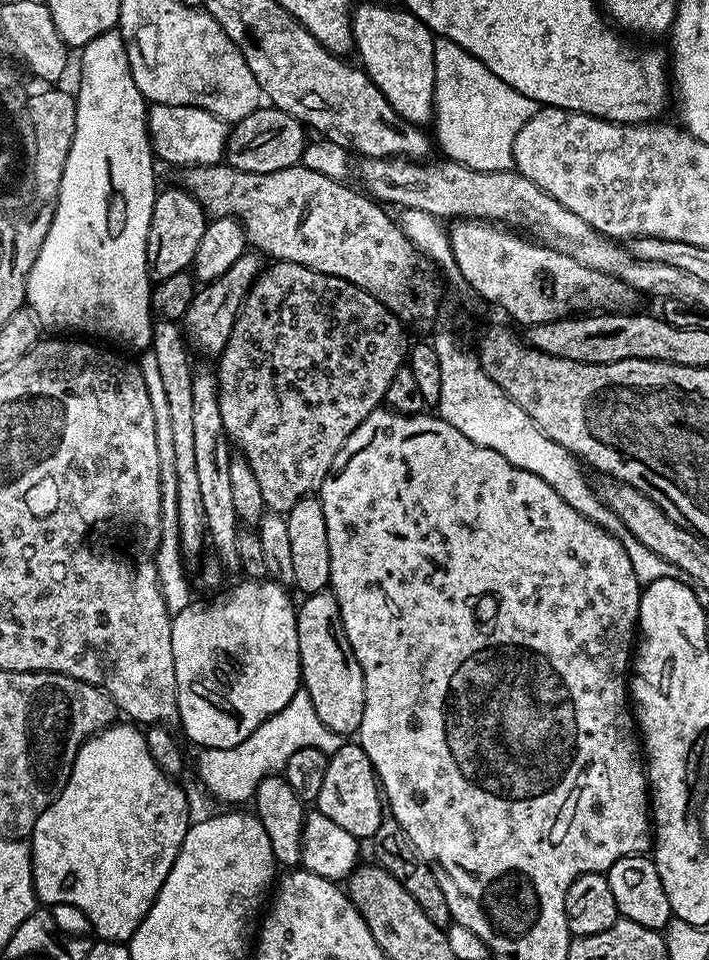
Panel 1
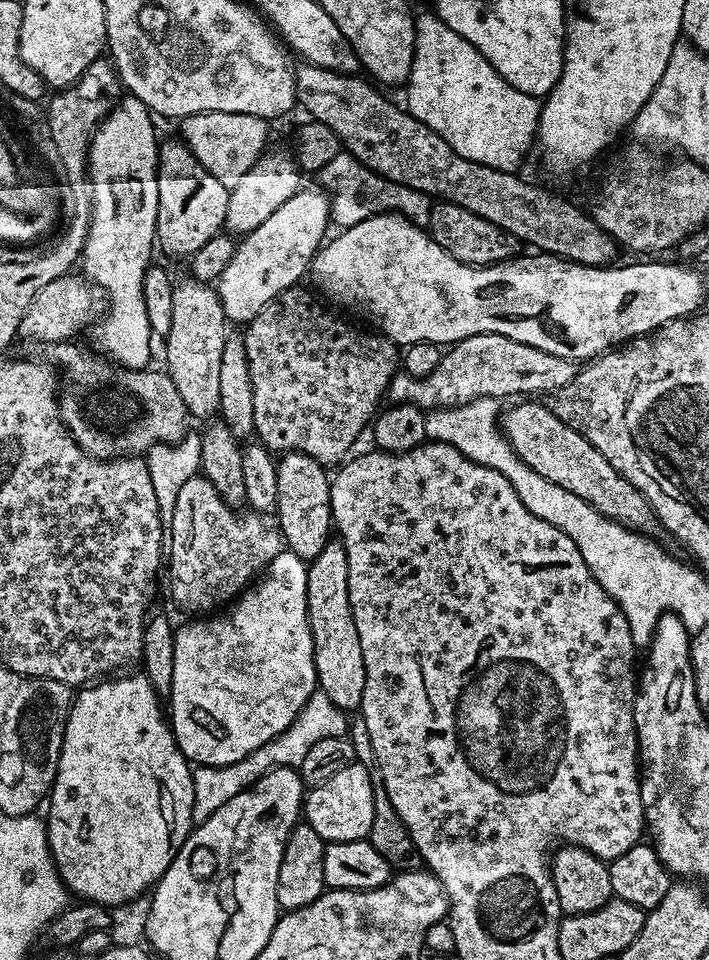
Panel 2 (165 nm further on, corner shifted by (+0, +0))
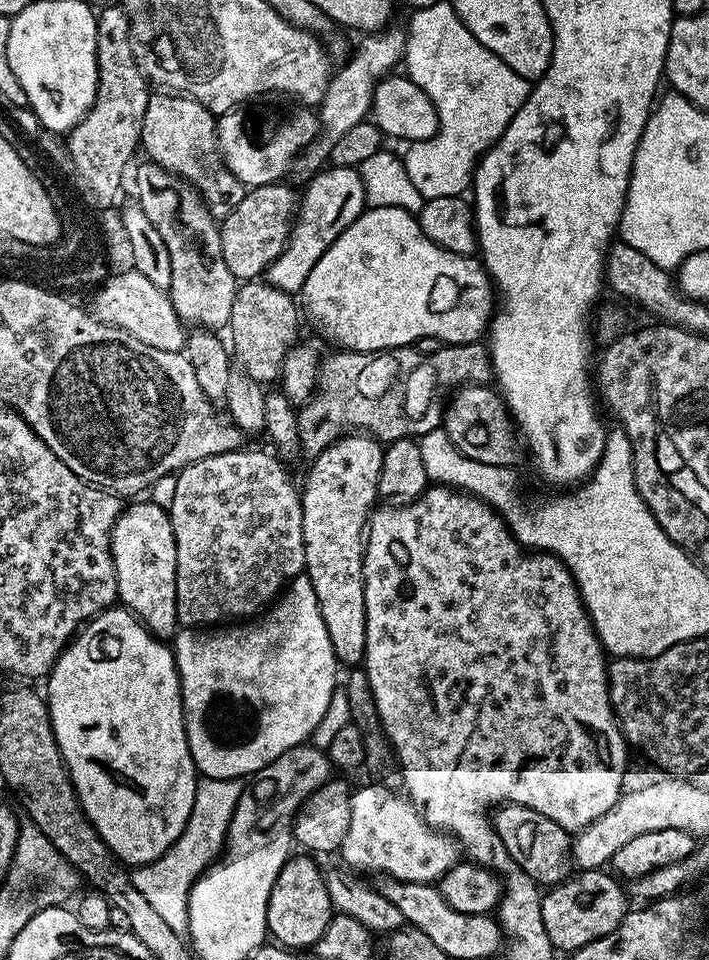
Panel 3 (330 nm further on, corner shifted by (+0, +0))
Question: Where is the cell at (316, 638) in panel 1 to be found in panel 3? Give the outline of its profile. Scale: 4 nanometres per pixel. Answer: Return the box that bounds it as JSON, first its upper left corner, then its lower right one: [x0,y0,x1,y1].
[300,434,384,666]

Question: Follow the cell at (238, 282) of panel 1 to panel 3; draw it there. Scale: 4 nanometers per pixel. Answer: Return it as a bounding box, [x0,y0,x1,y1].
[266,167,366,294]

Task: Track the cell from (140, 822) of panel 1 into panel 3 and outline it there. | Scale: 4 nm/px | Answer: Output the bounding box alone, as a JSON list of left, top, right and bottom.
[46,606,198,866]

